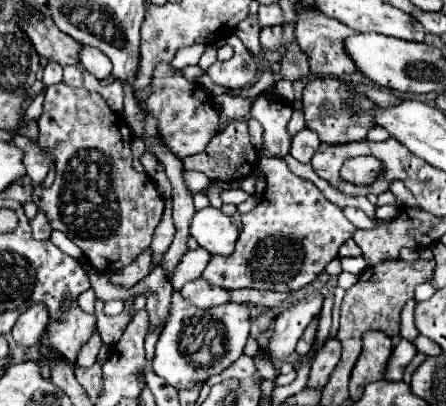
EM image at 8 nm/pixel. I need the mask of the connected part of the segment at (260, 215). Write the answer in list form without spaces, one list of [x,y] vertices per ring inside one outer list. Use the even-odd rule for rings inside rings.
[[[260,154],[260,168],[268,184],[260,204],[252,212],[242,214],[242,234],[234,254],[212,256],[204,278],[212,286],[222,286],[226,290],[256,288],[290,292],[304,288],[336,258],[338,248],[352,238],[356,226],[348,222],[342,208],[328,202],[310,180],[292,174],[282,158]]]

